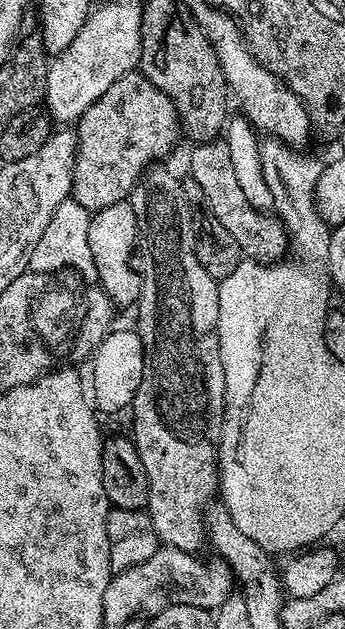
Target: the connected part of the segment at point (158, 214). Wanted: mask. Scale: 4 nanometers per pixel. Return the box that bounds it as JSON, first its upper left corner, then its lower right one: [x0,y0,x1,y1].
[129,164,225,554]

